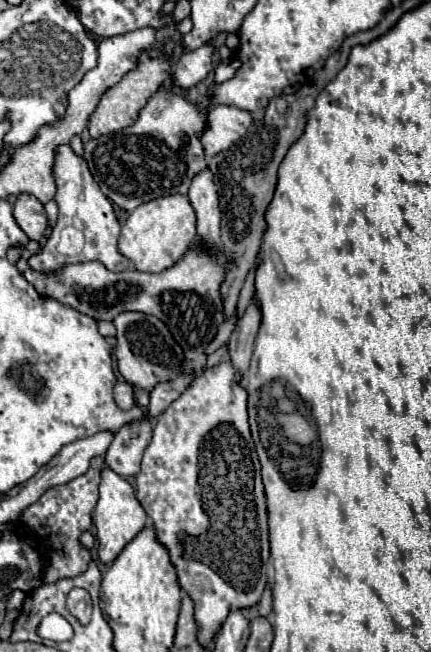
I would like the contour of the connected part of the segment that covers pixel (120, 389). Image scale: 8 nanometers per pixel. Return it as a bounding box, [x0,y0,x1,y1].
[115,382,135,410]

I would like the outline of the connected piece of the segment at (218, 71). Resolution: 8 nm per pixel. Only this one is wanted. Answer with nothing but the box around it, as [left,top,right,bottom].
[215,60,239,82]

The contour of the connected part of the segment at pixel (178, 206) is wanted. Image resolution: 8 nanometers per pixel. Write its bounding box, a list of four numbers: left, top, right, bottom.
[119,194,195,272]

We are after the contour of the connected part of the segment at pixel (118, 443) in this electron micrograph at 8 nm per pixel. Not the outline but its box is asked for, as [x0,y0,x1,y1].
[107,416,151,476]

